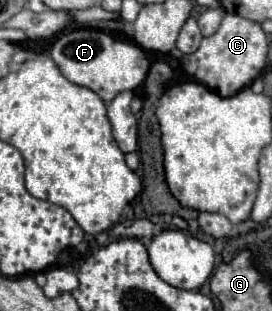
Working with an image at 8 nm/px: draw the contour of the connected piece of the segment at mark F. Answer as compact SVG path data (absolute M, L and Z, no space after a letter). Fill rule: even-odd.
M71 28L63 32L51 46L51 58L67 80L93 90L105 102L111 102L119 92L135 90L149 72L149 58L141 46L115 40L107 32L93 28Z

